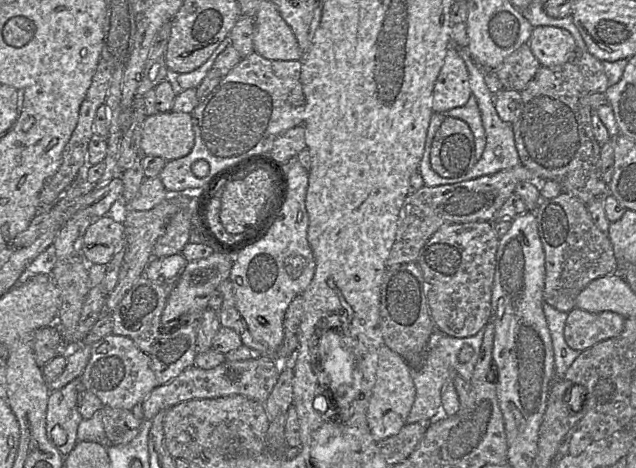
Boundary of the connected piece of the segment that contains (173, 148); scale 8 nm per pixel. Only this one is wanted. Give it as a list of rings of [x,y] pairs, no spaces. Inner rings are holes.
[[[157,112],[144,120],[141,153],[166,161],[182,158],[192,150],[194,138],[191,113]]]

